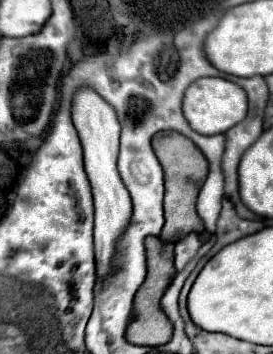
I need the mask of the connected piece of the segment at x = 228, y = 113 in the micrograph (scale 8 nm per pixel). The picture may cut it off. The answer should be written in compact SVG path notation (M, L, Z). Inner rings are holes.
M223 77L197 79L195 83L189 85L183 99L183 113L189 125L201 135L227 133L231 127L235 127L247 117L247 109L249 109L249 99L247 99L245 89Z

